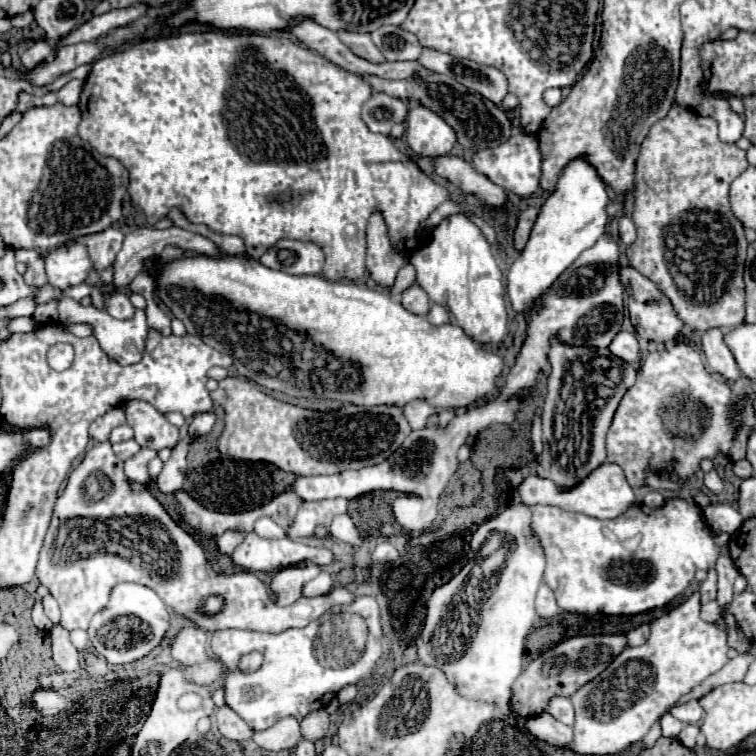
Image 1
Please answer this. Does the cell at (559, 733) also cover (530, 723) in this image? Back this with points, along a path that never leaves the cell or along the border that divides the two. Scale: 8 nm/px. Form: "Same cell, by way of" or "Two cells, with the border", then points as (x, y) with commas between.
Same cell, by way of (545, 728)

